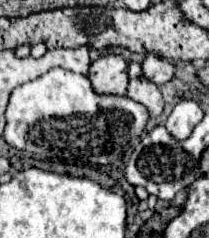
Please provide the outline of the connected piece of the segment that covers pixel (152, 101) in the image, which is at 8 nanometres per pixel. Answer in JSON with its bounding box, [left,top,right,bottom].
[127,78,163,118]

